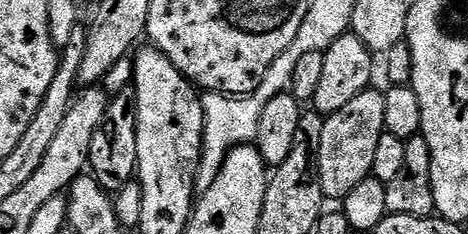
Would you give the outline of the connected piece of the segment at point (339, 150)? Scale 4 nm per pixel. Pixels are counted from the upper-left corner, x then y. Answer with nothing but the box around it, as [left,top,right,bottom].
[317,89,386,201]

